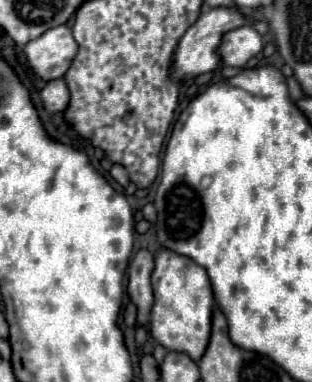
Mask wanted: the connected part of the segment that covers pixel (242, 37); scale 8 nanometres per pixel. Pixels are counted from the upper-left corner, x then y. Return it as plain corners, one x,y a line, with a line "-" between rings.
245,24
237,30
227,32
227,36
223,36
223,42
219,46
219,56
227,66
243,68
261,50
263,50
261,36
257,34
257,30

